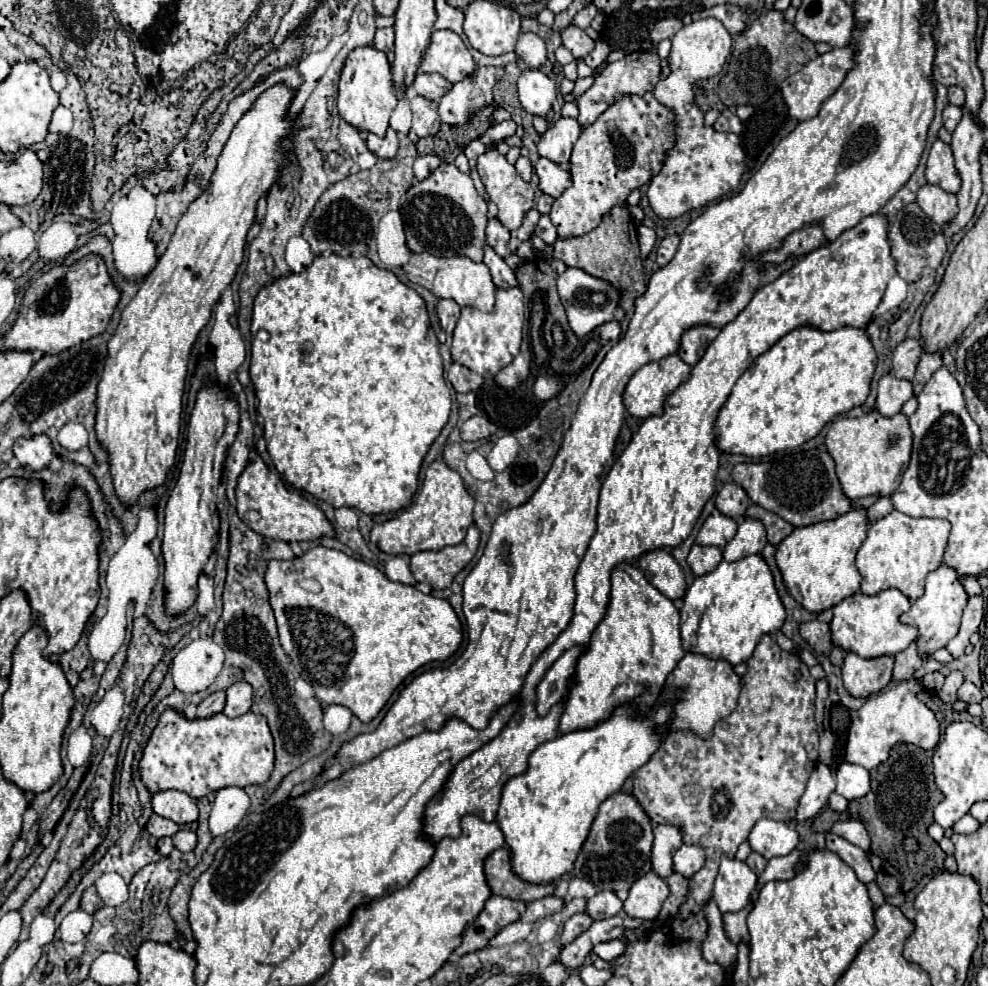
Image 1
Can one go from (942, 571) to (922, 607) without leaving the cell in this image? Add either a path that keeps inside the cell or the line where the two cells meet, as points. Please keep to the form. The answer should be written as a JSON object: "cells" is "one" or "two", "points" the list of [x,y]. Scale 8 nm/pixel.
{"cells":"one","points":[[942,592]]}

